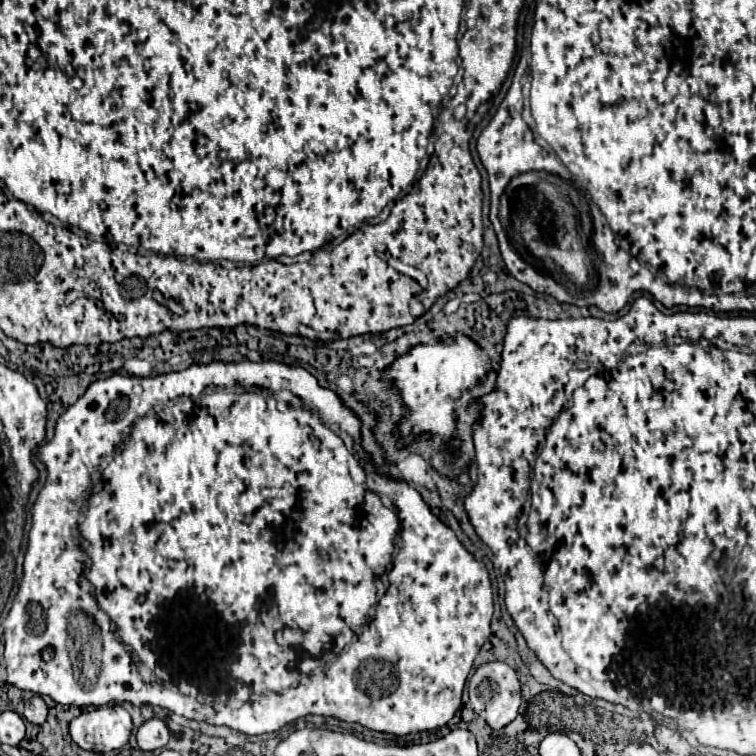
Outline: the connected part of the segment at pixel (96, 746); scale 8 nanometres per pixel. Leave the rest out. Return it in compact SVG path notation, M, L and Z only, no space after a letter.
M104 706L82 712L72 720L72 740L82 750L110 752L122 748L132 732L132 720L122 706Z

